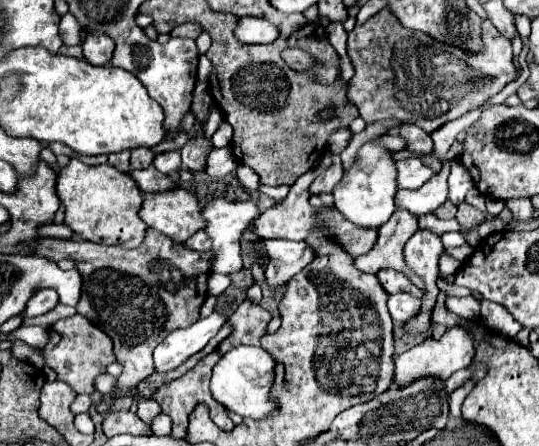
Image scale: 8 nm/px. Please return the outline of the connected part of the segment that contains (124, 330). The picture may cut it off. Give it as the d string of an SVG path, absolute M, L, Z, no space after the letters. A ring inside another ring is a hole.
M149 229L143 245L137 249L123 249L121 245L95 245L91 241L75 241L75 239L47 239L43 237L37 243L37 255L47 257L51 261L59 259L71 259L75 261L75 267L83 275L83 289L81 299L77 303L77 313L91 319L101 331L107 331L111 335L115 345L115 357L119 363L123 363L123 373L117 377L115 393L105 395L105 399L97 405L99 413L107 413L113 405L113 399L119 397L131 397L137 385L147 379L153 369L153 349L175 329L189 327L199 319L201 305L207 297L207 277L211 273L211 253L197 253L193 249L187 249L185 243L177 243L163 235L161 231Z

